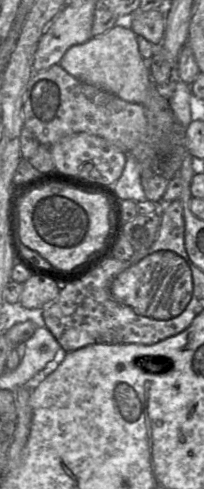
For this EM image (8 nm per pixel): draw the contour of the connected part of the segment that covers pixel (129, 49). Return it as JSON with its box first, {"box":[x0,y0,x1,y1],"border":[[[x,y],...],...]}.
{"box":[60,24,151,105],"border":[[[128,24],[116,25],[102,35],[72,46],[63,56],[60,66],[82,82],[106,90],[126,102],[142,105],[147,97],[151,76],[149,61],[142,58],[137,38]]]}

